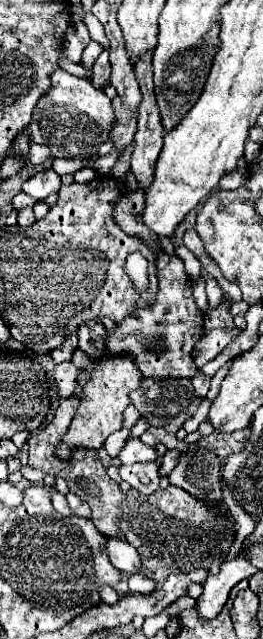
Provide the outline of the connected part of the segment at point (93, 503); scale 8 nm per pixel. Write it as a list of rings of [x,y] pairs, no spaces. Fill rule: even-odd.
[[[77,394],[59,400],[59,408],[53,420],[43,430],[31,434],[31,438],[27,440],[29,464],[43,470],[45,474],[63,476],[69,484],[69,490],[81,496],[91,506],[91,522],[103,536],[127,538],[141,554],[141,566],[145,566],[145,576],[155,582],[155,590],[165,584],[169,574],[189,572],[195,568],[209,570],[211,564],[219,564],[233,548],[237,534],[233,528],[235,520],[231,520],[233,516],[229,514],[225,502],[215,508],[213,502],[201,502],[199,498],[189,496],[189,492],[179,490],[177,486],[159,488],[149,496],[141,494],[135,488],[123,492],[121,486],[107,476],[103,464],[97,458],[97,450],[73,450],[69,460],[61,460],[53,454],[73,420],[77,406]],[[221,518],[227,518],[229,526],[219,526],[217,530],[217,522],[221,522]]]

